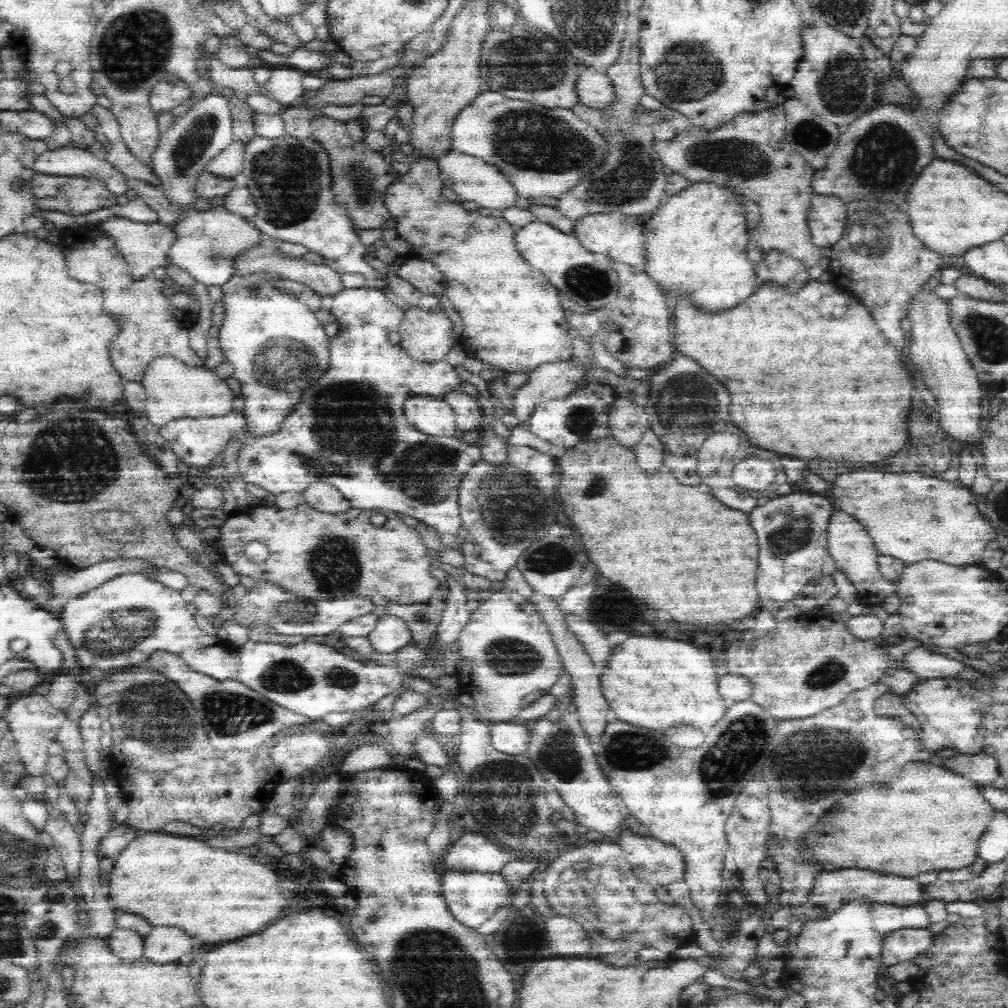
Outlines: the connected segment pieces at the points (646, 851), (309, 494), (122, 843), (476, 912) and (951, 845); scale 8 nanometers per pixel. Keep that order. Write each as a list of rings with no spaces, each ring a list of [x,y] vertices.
[[[625,830],[619,842],[634,871],[652,886],[668,886],[684,879],[686,860],[675,846],[660,842],[654,837],[628,834]]]
[[[326,481],[307,484],[301,494],[306,503],[320,512],[338,513],[344,512],[346,508],[352,508],[352,503],[346,500],[345,495]]]
[[[117,824],[106,833],[102,840],[98,841],[96,854],[102,882],[107,882],[107,876],[114,866],[116,858],[118,858],[118,853],[122,852],[122,849],[126,848],[126,845],[130,844],[135,836],[136,830],[134,830],[134,827],[130,827],[128,824]]]
[[[441,872],[440,882],[442,896],[448,912],[454,920],[462,926],[470,929],[480,928],[488,920],[493,912],[507,901],[509,888],[499,874],[461,874],[461,872]]]
[[[927,762],[906,764],[906,768],[890,784],[856,784],[852,792],[846,792],[834,802],[836,808],[824,812],[810,830],[795,842],[796,857],[800,863],[832,868],[858,868],[886,876],[914,878],[932,870],[962,868],[976,860],[978,836],[986,830],[994,818],[995,810],[978,794],[972,782],[966,778],[932,766]]]

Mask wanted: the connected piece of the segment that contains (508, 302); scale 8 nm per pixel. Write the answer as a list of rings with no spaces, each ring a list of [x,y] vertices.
[[[420,156],[413,165],[413,172],[402,176],[398,183],[388,188],[386,205],[390,209],[391,217],[397,221],[396,230],[398,230],[399,238],[406,240],[412,247],[411,256],[432,260],[436,264],[436,267],[440,269],[444,282],[443,290],[456,310],[455,316],[459,323],[458,334],[464,336],[464,338],[468,338],[468,342],[465,344],[466,351],[472,353],[472,355],[478,355],[478,359],[487,363],[488,367],[496,369],[501,375],[516,374],[516,372],[530,374],[530,372],[536,370],[542,363],[549,363],[550,361],[562,360],[569,357],[572,352],[572,338],[568,334],[568,329],[571,326],[567,323],[566,314],[558,299],[559,291],[548,281],[544,273],[537,272],[537,270],[533,269],[530,263],[524,258],[524,255],[519,252],[517,246],[517,230],[510,226],[502,217],[494,217],[473,206],[467,206],[461,201],[449,201],[441,194],[444,186],[438,173],[437,158],[434,156]]]

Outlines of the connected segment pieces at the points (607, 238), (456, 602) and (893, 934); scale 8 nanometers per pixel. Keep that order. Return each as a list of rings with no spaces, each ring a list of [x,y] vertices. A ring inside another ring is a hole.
[[[620,211],[586,213],[586,216],[573,221],[572,229],[577,240],[590,252],[604,255],[616,264],[643,269],[647,253],[643,221]]]
[[[448,577],[448,584],[451,585],[451,594],[448,609],[445,610],[444,617],[438,628],[440,641],[447,646],[456,645],[460,632],[466,626],[471,616],[466,611],[466,604],[469,602],[464,592],[462,578]]]
[[[897,928],[888,931],[879,944],[879,962],[883,966],[908,962],[914,955],[925,951],[931,935],[927,928]]]

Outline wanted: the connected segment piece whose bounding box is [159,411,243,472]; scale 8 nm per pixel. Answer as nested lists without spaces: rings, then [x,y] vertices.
[[[232,411],[224,416],[176,419],[161,426],[159,433],[170,444],[185,470],[200,472],[214,462],[217,454],[223,452],[230,436],[239,440],[239,430],[242,423],[241,413]]]

